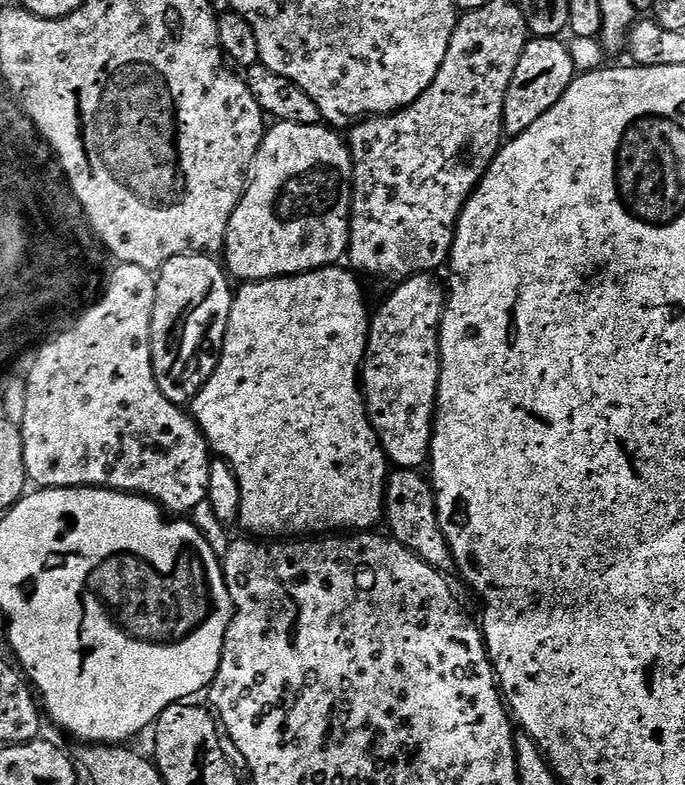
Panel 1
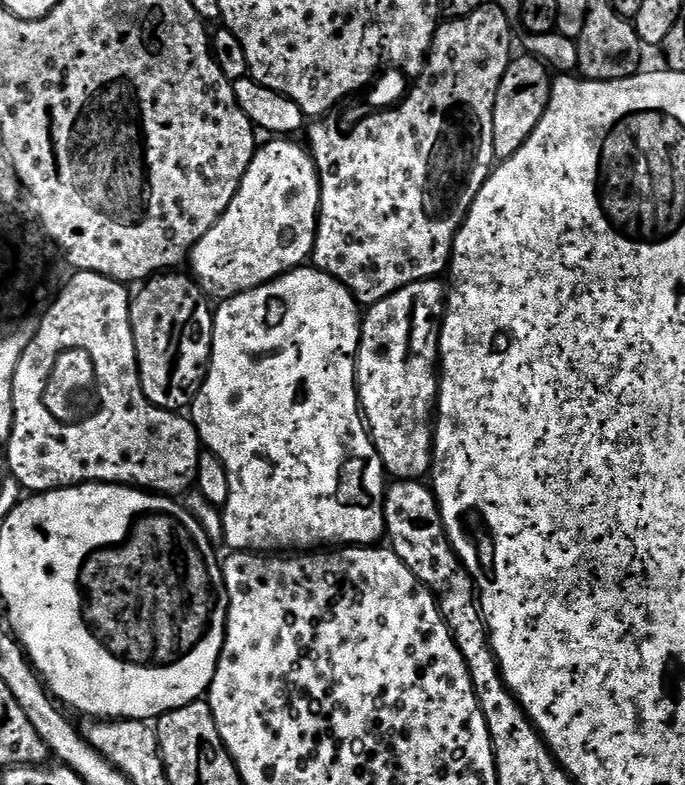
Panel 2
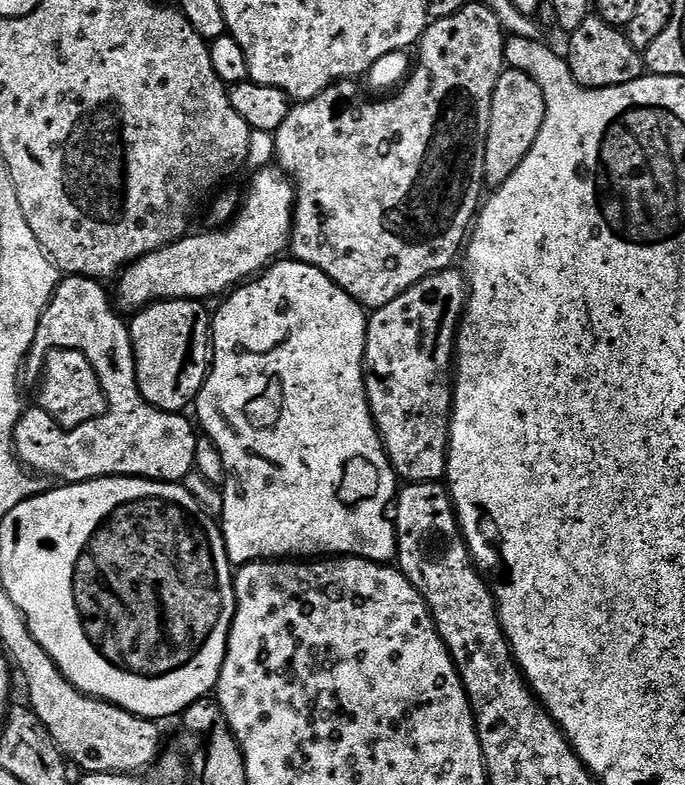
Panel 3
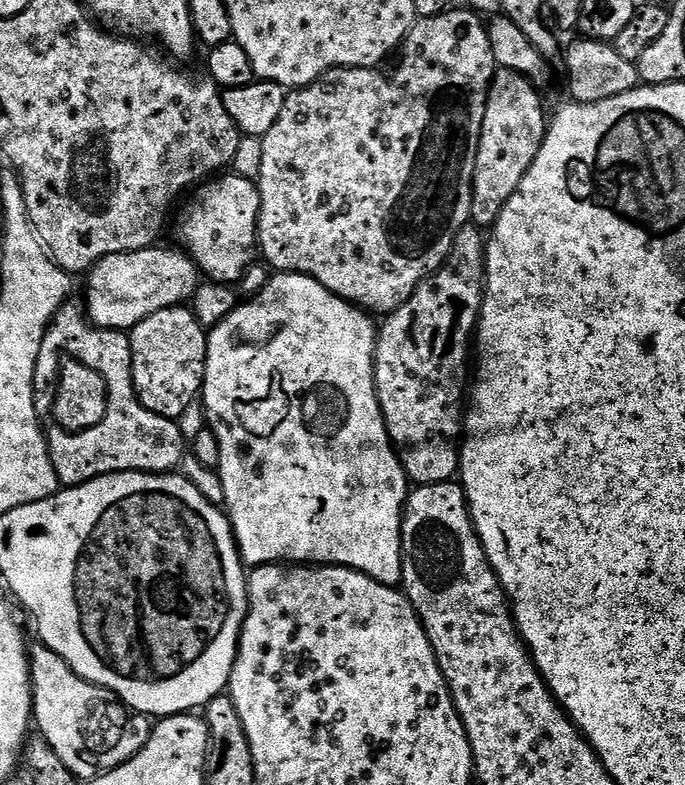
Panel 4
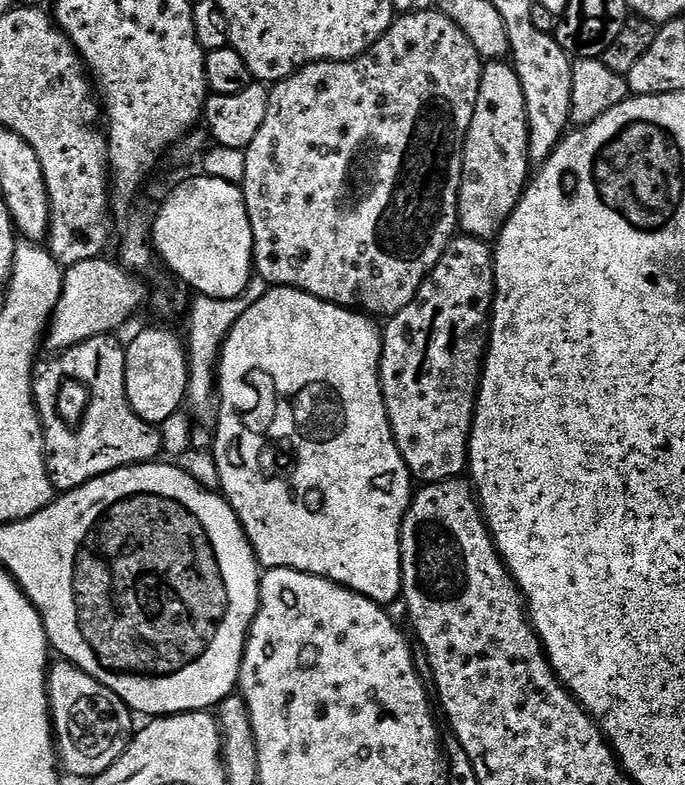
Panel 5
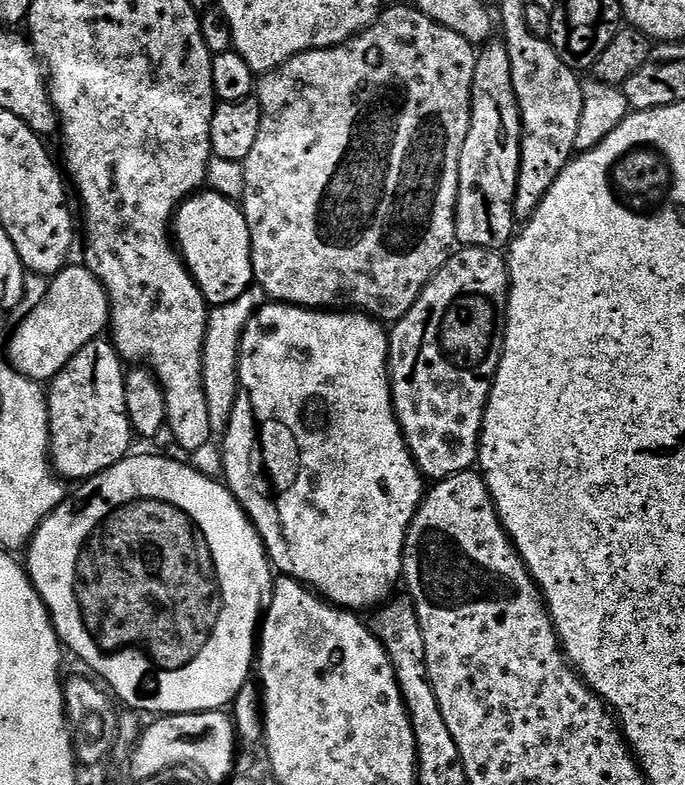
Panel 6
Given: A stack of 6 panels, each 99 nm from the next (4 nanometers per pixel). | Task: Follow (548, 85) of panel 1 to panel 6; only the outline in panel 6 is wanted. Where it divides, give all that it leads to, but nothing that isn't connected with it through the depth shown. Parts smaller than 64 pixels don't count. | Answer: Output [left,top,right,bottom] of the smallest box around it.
[456,38,520,249]

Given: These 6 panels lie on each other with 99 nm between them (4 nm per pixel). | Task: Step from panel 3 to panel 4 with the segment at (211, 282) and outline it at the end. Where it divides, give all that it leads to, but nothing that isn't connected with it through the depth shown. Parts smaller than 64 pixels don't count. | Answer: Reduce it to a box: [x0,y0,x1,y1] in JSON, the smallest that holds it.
[86,246,202,330]

